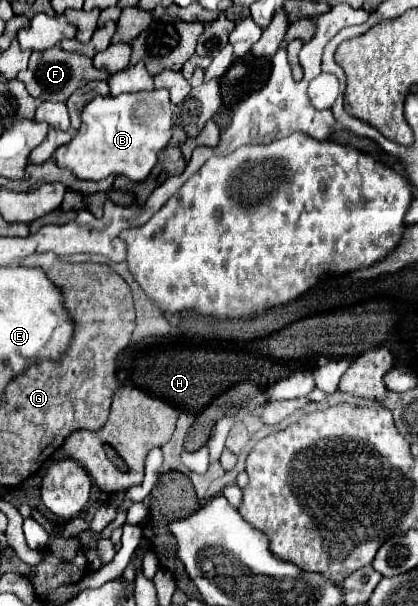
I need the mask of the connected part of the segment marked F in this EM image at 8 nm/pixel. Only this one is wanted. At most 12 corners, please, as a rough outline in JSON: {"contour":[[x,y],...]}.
{"contour":[[33,51],[17,75],[31,97],[67,101],[87,81],[107,79],[85,55]]}

